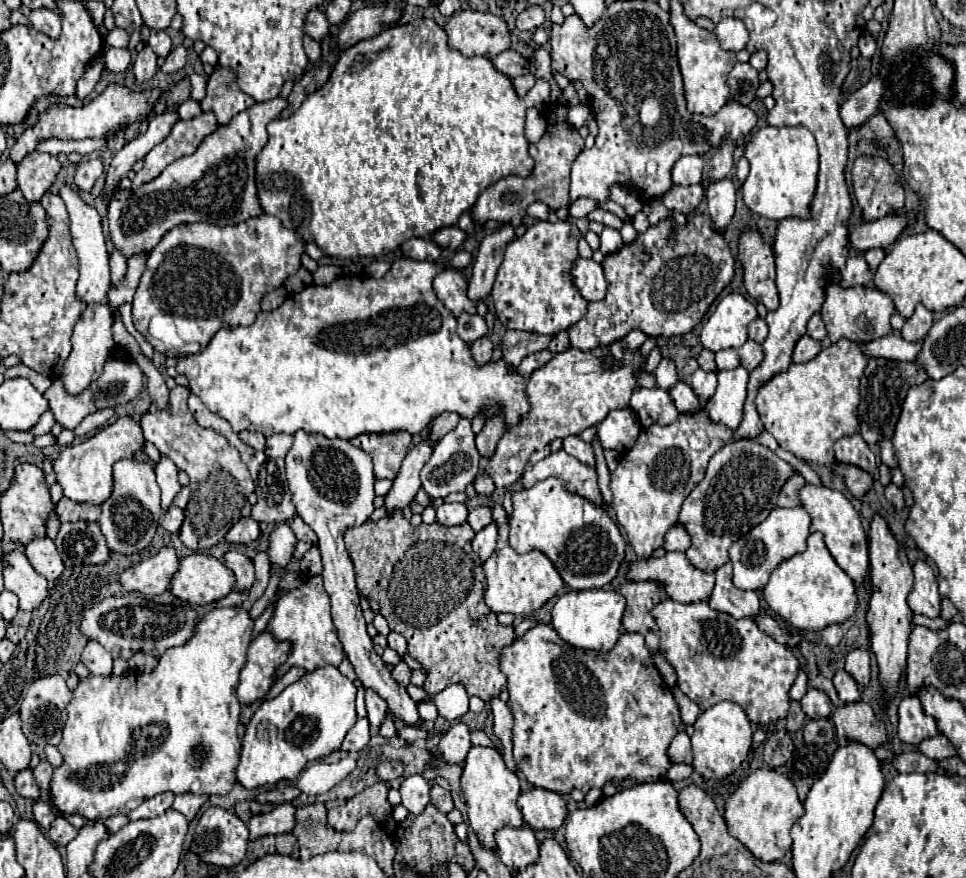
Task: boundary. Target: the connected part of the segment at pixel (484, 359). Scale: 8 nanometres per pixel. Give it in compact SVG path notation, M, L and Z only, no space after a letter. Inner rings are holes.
M483 336L471 344L471 356L479 366L485 366L491 360L491 352L493 352L493 344L487 336Z

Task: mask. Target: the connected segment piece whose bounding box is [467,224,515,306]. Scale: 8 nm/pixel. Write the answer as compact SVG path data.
M505 224L499 232L483 238L483 242L479 244L479 250L473 262L473 276L469 280L469 292L467 292L469 300L475 306L489 296L495 282L497 268L503 260L503 252L513 238L515 238L513 226Z

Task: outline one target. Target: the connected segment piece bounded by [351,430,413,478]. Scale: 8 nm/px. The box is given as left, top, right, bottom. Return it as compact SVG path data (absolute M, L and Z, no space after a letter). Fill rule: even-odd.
M383 432L383 434L361 434L351 442L365 450L375 464L375 478L395 478L401 462L411 446L413 436L409 432Z

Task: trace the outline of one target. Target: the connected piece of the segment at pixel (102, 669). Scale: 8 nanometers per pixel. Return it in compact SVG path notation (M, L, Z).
M93 640L87 642L81 654L81 662L89 668L91 674L99 674L99 676L109 676L113 668L111 654L99 642L93 642Z

